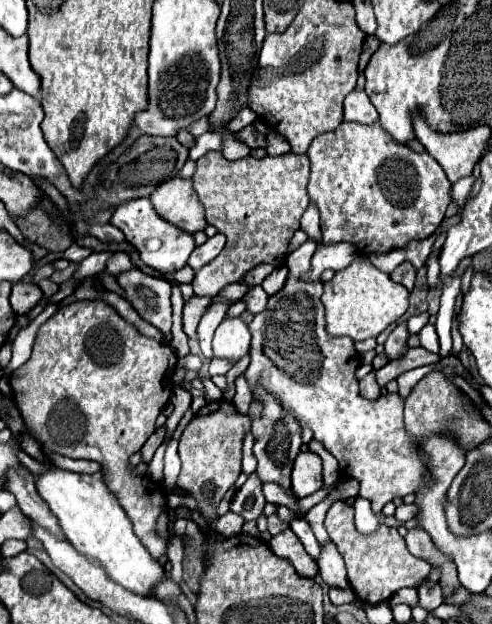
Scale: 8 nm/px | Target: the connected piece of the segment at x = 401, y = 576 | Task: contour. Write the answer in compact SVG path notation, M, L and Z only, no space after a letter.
M337 501L331 505L325 517L325 529L335 543L337 551L347 563L347 575L349 583L355 591L355 595L369 603L377 605L381 601L389 601L391 595L403 587L417 587L425 581L425 577L431 571L431 565L425 561L419 561L407 551L405 539L397 533L397 529L381 525L381 529L373 535L361 535L353 525L353 507L345 505L343 501Z

